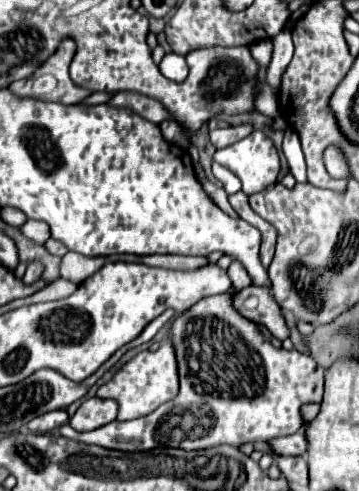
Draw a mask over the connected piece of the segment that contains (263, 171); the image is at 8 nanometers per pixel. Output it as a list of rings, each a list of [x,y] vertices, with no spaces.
[[[252,131],[242,141],[218,149],[214,161],[228,167],[242,181],[242,191],[248,195],[274,185],[280,173],[278,151],[262,131]]]

